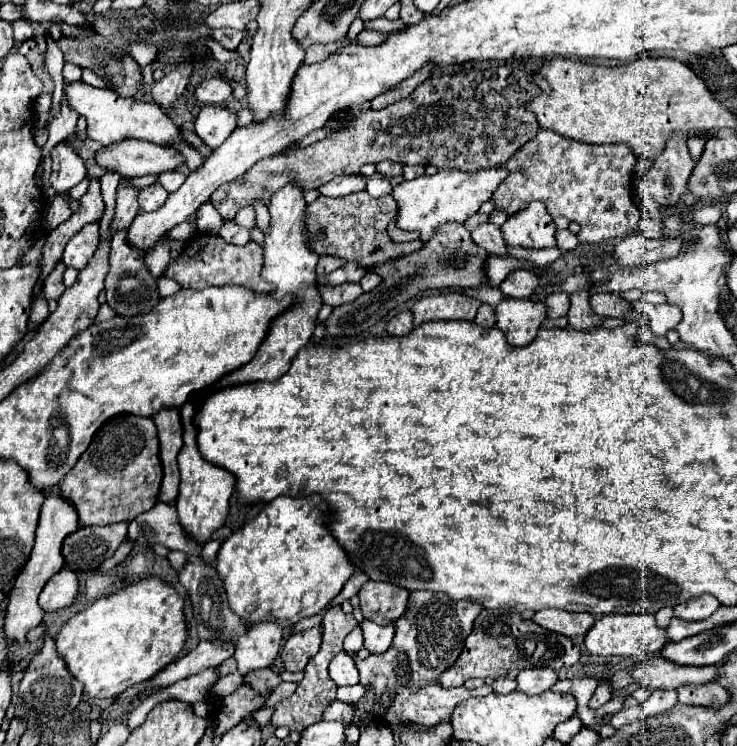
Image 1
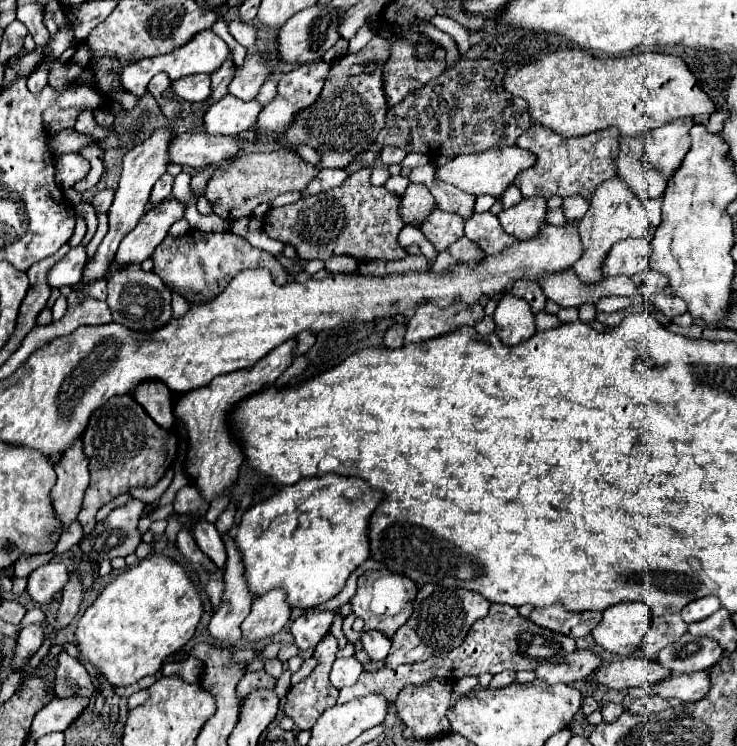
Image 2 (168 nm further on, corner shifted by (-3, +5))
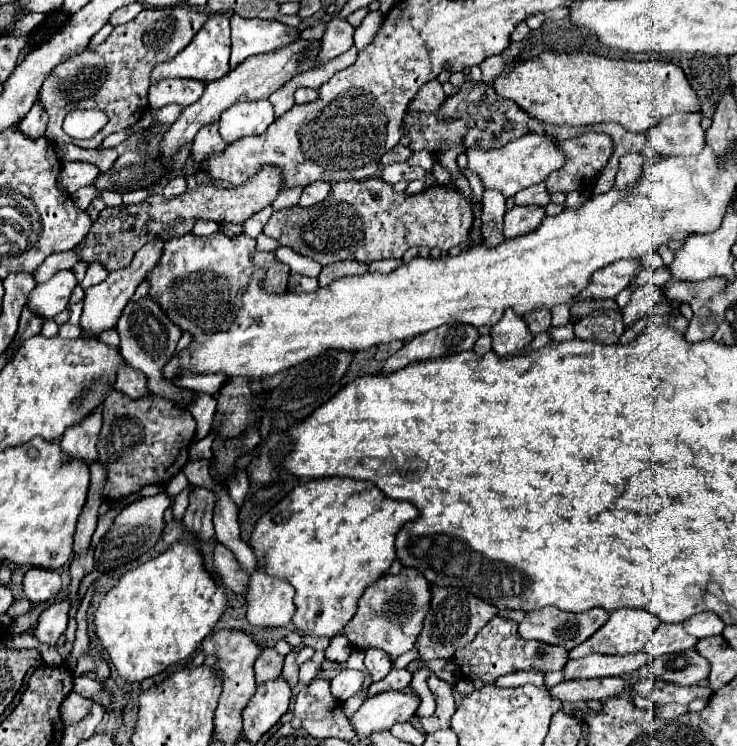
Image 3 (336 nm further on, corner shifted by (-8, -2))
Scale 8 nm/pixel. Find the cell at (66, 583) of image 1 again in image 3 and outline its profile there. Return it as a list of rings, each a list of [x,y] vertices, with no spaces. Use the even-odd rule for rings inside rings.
[[[31,568],[23,578],[23,592],[25,598],[33,604],[51,600],[61,590],[61,576],[53,570]]]

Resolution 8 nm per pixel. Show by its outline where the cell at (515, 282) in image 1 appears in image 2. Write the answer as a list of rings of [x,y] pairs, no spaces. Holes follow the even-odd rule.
[[[518,279],[518,283],[514,283],[512,291],[510,291],[514,297],[520,297],[520,299],[526,299],[532,307],[534,313],[542,311],[544,309],[544,303],[546,303],[546,295],[542,293],[540,285],[536,281],[524,281],[524,279]]]

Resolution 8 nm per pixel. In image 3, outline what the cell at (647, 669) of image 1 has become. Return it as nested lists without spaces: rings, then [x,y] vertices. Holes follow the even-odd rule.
[[[591,678],[591,680],[563,680],[551,686],[551,696],[563,702],[583,702],[583,700],[607,700],[617,696],[627,682],[623,678]]]

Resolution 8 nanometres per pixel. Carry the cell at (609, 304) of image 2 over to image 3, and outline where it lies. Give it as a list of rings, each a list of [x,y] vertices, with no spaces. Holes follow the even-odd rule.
[[[653,284],[639,286],[631,292],[629,304],[621,310],[625,326],[633,326],[639,318],[643,316],[678,314],[679,311],[673,309],[667,298],[663,298],[663,292],[657,290]]]

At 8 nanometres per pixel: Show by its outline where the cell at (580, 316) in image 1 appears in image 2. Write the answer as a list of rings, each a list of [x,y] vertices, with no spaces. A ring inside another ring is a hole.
[[[620,177],[608,179],[602,183],[602,187],[596,189],[588,213],[578,221],[578,237],[582,243],[582,257],[574,263],[576,275],[582,279],[582,283],[600,283],[604,279],[602,275],[602,263],[606,261],[606,255],[610,247],[616,241],[630,239],[632,235],[642,237],[648,229],[648,215],[642,203],[632,195],[632,191],[622,183]]]

